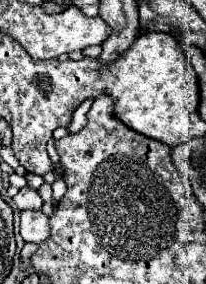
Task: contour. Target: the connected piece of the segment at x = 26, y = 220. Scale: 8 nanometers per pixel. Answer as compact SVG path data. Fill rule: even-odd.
M41 210L21 212L21 236L25 242L41 244L49 238L49 218Z

